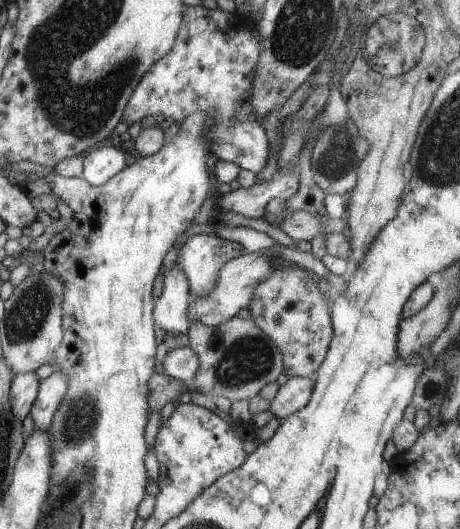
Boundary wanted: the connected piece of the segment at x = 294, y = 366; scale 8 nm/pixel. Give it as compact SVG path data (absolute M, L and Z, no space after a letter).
M295 263L292 267L283 267L281 269L274 269L264 282L261 282L255 292L251 303L249 304L249 311L251 311L252 320L278 345L282 351L284 359L284 372L289 376L303 376L309 377L315 371L318 371L319 366L325 359L331 338L333 337L332 319L330 314L329 299L325 293L321 293L317 288L315 282L307 273L306 269L299 269Z

